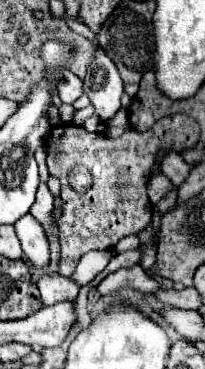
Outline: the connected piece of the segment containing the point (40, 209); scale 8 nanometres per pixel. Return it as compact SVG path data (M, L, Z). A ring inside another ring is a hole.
M39 183L39 189L37 189L37 201L33 203L31 207L31 213L35 215L35 219L39 219L39 223L43 225L47 237L49 237L49 243L51 243L51 267L53 267L53 273L57 273L57 259L59 259L59 231L55 229L53 221L51 221L51 211L53 211L53 195L47 187L47 183Z

